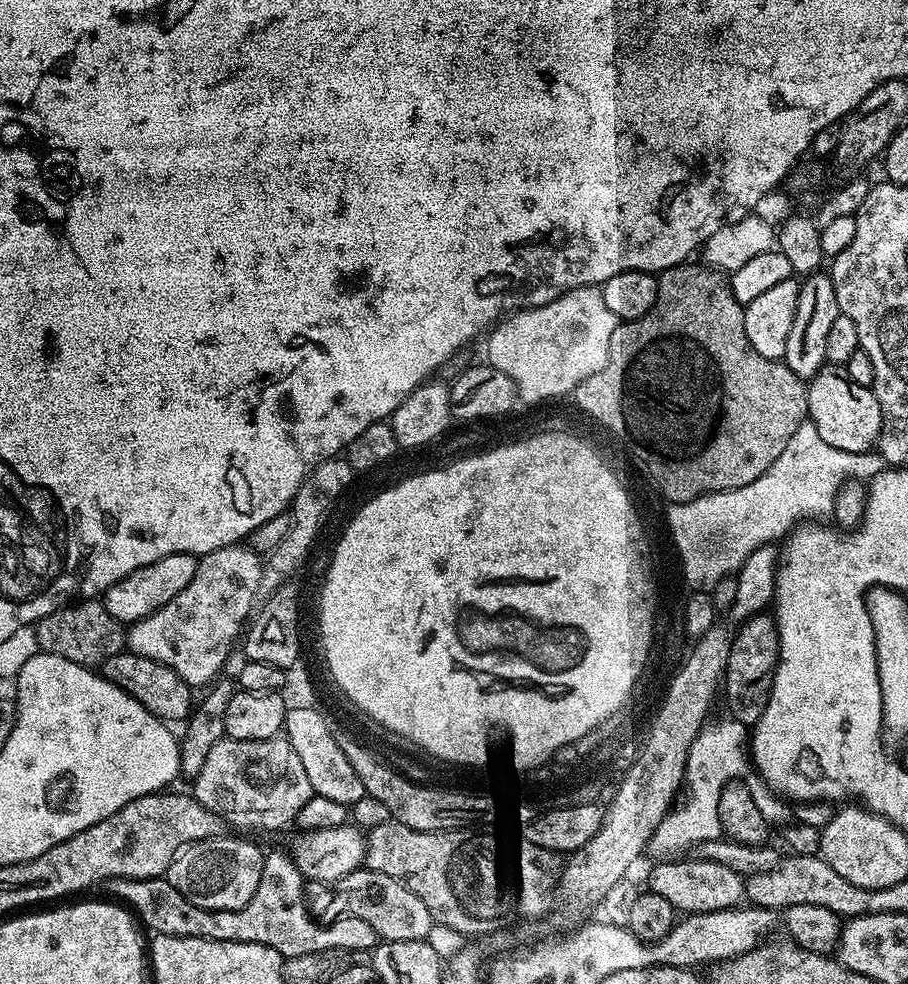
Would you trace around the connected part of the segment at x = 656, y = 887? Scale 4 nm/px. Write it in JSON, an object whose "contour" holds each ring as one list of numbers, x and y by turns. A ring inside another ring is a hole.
{"contour":[[668,858,656,862,648,872,647,891,662,894,666,902,680,914,695,914,698,912,717,912,727,908,737,907,745,899,744,885,739,872,730,870,730,866,718,866,718,862,691,858]]}

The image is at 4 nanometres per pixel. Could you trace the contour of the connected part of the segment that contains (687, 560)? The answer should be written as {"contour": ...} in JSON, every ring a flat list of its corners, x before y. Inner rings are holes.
{"contour":[[805,421,794,432,790,441,783,447,778,458,771,463,765,474,760,475,754,482,746,486,736,487,732,491,712,492,700,495,698,498,684,503,669,503,666,508,666,528,678,550,682,562,682,572,685,582,694,589,695,593,708,594,716,588,723,577,733,575,754,550,764,544,772,544,783,539,802,518,810,518,816,514,822,518,832,512,836,492,844,481,850,477,861,481,869,481,887,467,879,452,846,452,838,450,823,441,817,427,811,421]]}

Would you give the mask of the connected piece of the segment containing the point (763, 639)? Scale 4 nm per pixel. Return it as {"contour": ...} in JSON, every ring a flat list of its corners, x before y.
{"contour":[[771,615,751,616,737,627,722,681,722,696,728,699,731,719,735,723,754,726,758,718,762,718,762,710,766,710,766,702,770,702,770,690,779,657,780,635]]}

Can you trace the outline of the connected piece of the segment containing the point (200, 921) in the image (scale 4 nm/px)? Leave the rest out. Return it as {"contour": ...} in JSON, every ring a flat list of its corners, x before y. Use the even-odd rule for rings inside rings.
{"contour":[[284,851,268,852,262,866,262,878,258,878,258,890,254,898,238,910,211,912,202,906,194,906,167,878,154,880,109,880,106,888,113,892,117,901,123,902,139,919,144,919,145,929,153,928,153,933,162,936,189,936,206,938,222,942,242,942,243,944,261,944,278,950,282,957,307,957,318,950,345,948,355,952,368,952,376,947,378,937,362,918,346,916,328,923,317,922,310,915,306,903,306,881,300,875,296,864]]}

